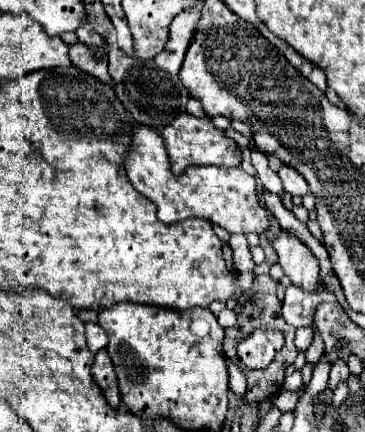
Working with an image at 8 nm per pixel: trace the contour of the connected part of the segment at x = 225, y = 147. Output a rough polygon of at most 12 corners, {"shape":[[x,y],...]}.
{"shape":[[177,116],[161,130],[171,172],[239,166],[241,150],[211,120]]}

